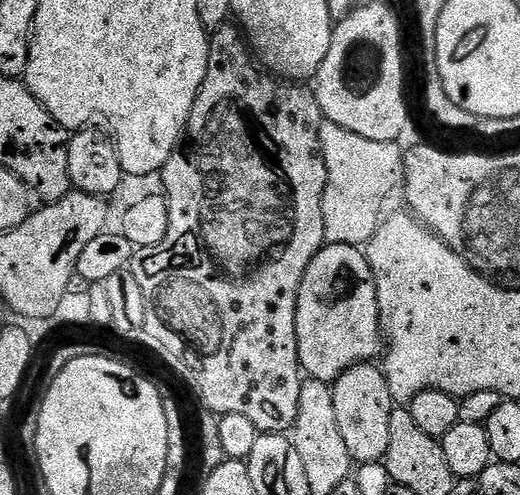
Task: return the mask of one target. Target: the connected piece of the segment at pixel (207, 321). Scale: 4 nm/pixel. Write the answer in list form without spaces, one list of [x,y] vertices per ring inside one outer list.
[[[235,24],[223,25],[221,29],[211,34],[208,42],[206,79],[202,83],[198,99],[194,99],[186,136],[182,144],[172,152],[162,170],[162,178],[164,177],[162,193],[168,199],[170,211],[170,227],[166,231],[166,239],[162,239],[162,243],[154,243],[154,247],[136,249],[132,255],[130,268],[134,279],[138,279],[138,287],[142,287],[142,299],[146,305],[150,305],[150,311],[156,313],[158,321],[164,325],[164,331],[154,338],[151,344],[156,346],[159,341],[170,341],[170,347],[162,354],[163,360],[168,361],[169,367],[188,384],[189,391],[194,396],[200,397],[202,403],[200,405],[220,417],[242,415],[250,419],[250,423],[254,423],[260,434],[287,434],[298,419],[299,393],[302,384],[296,334],[298,291],[302,287],[302,275],[306,275],[306,267],[310,267],[310,259],[314,259],[316,252],[323,249],[326,244],[322,199],[328,186],[330,165],[329,162],[324,162],[324,149],[320,146],[322,114],[316,102],[315,92],[311,88],[299,89],[296,86],[299,84],[285,83],[267,72],[259,73],[255,64],[257,65],[257,62],[241,30]]]

